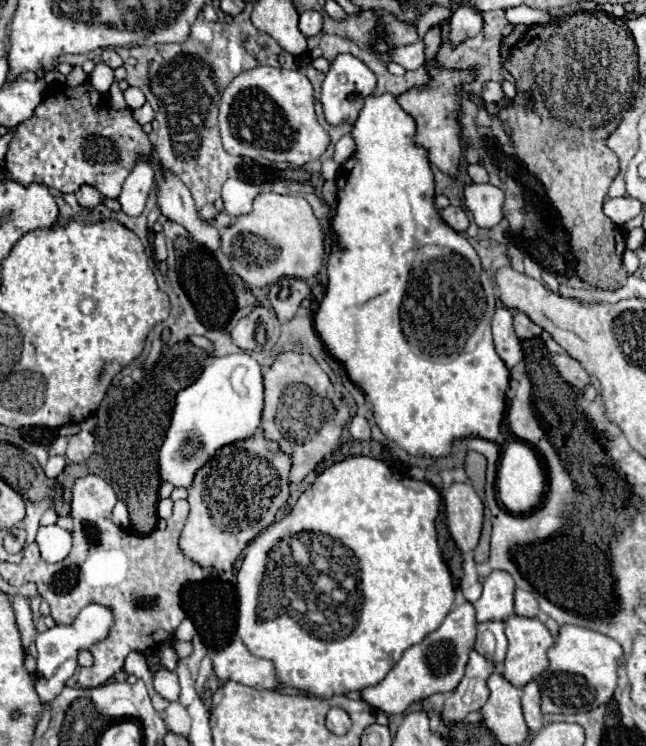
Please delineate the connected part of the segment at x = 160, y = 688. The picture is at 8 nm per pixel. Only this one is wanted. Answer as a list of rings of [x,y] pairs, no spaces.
[[[160,668],[160,670],[154,674],[152,684],[154,684],[154,690],[156,690],[162,698],[166,698],[166,700],[170,700],[170,702],[178,700],[178,696],[180,696],[180,684],[178,684],[178,678],[176,678],[174,672],[170,672],[170,670],[166,670],[166,668]]]

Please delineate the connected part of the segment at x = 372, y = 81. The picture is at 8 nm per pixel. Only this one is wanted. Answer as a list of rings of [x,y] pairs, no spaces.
[[[338,54],[336,60],[330,64],[330,70],[324,78],[322,84],[322,106],[324,106],[324,116],[332,126],[338,124],[354,124],[364,100],[376,90],[376,74],[356,56],[352,54]]]

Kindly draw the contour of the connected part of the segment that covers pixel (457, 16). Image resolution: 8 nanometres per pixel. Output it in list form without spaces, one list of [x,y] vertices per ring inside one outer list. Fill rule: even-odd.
[[[460,6],[450,18],[450,46],[464,42],[466,38],[476,36],[482,30],[482,16],[468,6]]]

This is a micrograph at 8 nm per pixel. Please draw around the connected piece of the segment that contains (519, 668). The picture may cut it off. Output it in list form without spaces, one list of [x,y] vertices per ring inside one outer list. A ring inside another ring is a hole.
[[[510,616],[506,622],[506,638],[508,638],[508,654],[504,660],[502,676],[516,688],[524,688],[532,678],[536,678],[540,672],[548,668],[546,652],[554,644],[554,638],[550,636],[548,628],[538,618],[522,618],[522,616]]]

